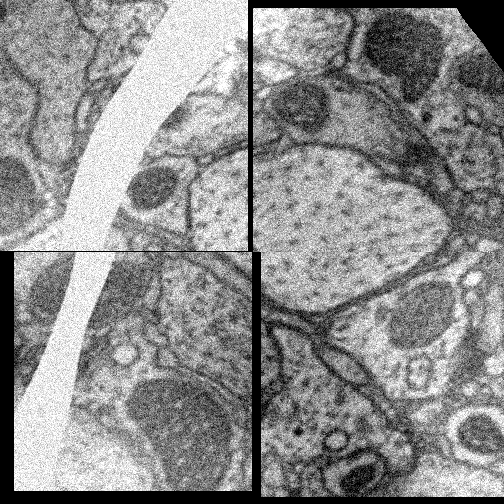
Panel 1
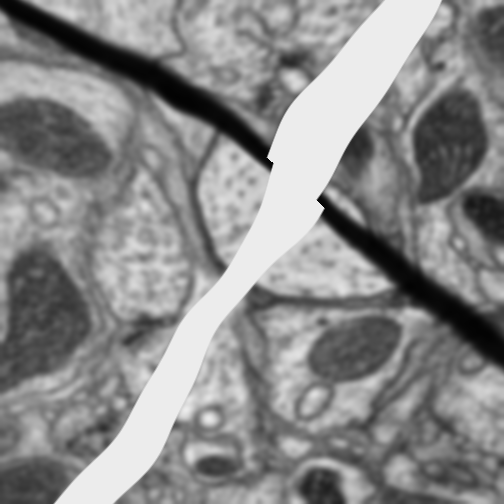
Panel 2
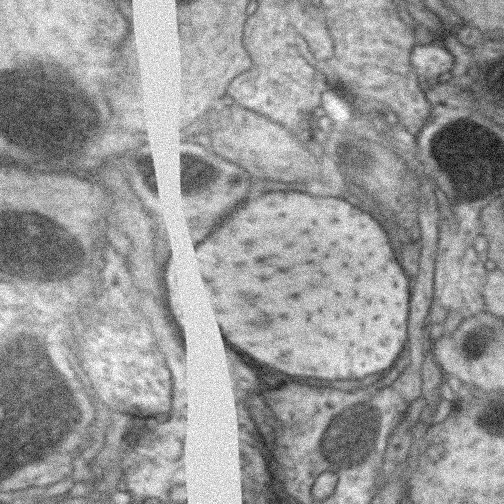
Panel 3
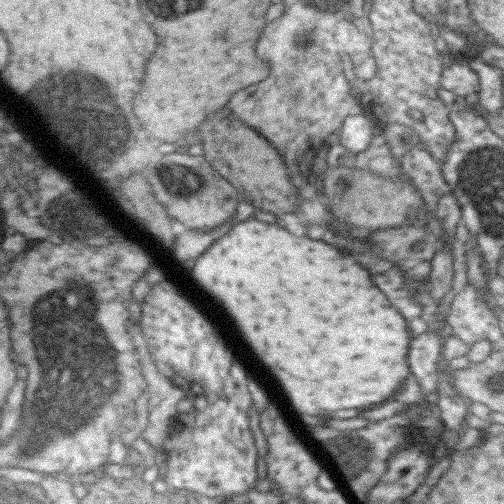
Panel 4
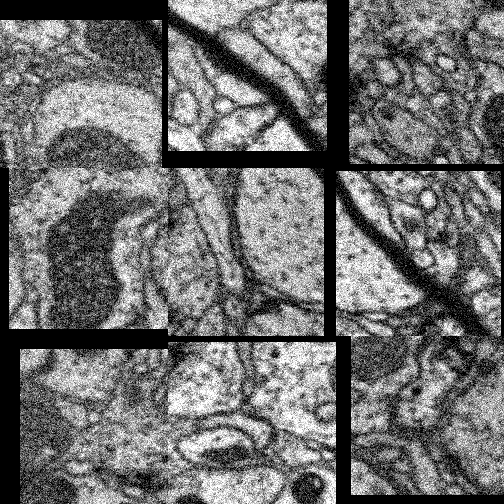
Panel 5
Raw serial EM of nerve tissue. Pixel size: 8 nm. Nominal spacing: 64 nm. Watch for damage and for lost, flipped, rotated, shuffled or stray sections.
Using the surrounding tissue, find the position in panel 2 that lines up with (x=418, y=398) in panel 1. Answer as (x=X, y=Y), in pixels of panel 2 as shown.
(x=296, y=426)

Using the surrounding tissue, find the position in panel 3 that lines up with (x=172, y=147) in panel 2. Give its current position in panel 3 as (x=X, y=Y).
(x=146, y=232)

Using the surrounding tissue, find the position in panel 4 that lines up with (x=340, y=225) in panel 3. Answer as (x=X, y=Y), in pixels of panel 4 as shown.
(x=312, y=266)

